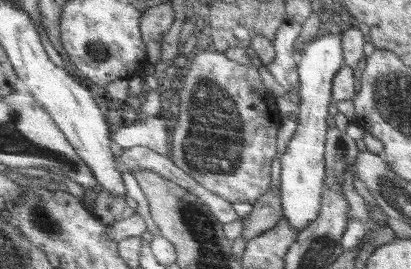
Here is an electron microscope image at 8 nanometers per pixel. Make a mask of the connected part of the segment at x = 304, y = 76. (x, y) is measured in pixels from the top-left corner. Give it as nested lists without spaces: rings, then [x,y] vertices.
[[[320,34],[316,40],[311,40],[303,48],[297,62],[299,77],[298,95],[300,103],[297,105],[298,121],[296,131],[291,139],[290,147],[280,156],[278,169],[280,174],[281,204],[283,217],[300,233],[317,219],[321,209],[322,191],[324,191],[324,141],[326,139],[326,117],[330,105],[330,89],[333,79],[340,67],[344,66],[344,49],[342,49],[340,34]]]

